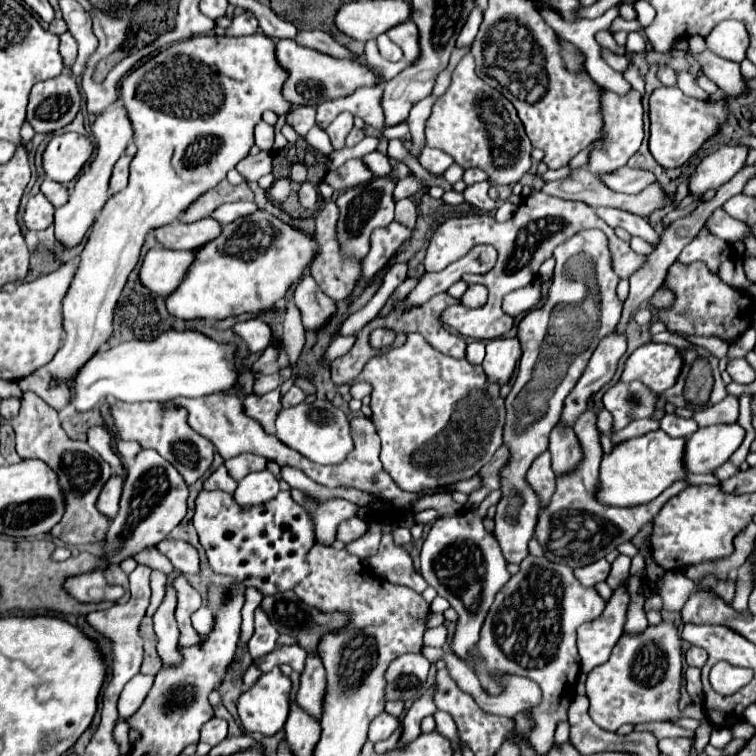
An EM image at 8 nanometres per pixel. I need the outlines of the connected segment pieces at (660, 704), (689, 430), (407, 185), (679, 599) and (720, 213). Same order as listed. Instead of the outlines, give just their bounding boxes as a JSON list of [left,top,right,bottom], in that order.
[[587,621,683,731],[661,413,699,437],[393,175,423,201],[659,571,693,611],[705,207,749,243]]

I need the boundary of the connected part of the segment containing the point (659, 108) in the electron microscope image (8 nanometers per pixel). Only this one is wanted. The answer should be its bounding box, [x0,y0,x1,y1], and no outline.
[649,87,727,169]

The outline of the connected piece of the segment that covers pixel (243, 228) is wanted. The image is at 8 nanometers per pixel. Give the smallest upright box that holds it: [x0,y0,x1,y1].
[165,211,313,321]

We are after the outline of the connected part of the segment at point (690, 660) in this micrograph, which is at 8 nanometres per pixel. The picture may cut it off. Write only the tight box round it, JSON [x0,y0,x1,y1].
[685,647,707,667]

